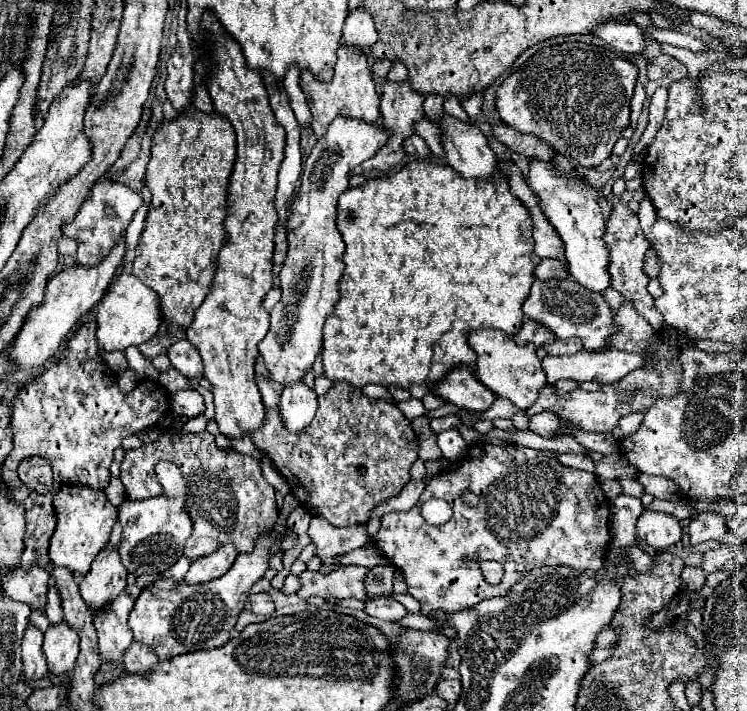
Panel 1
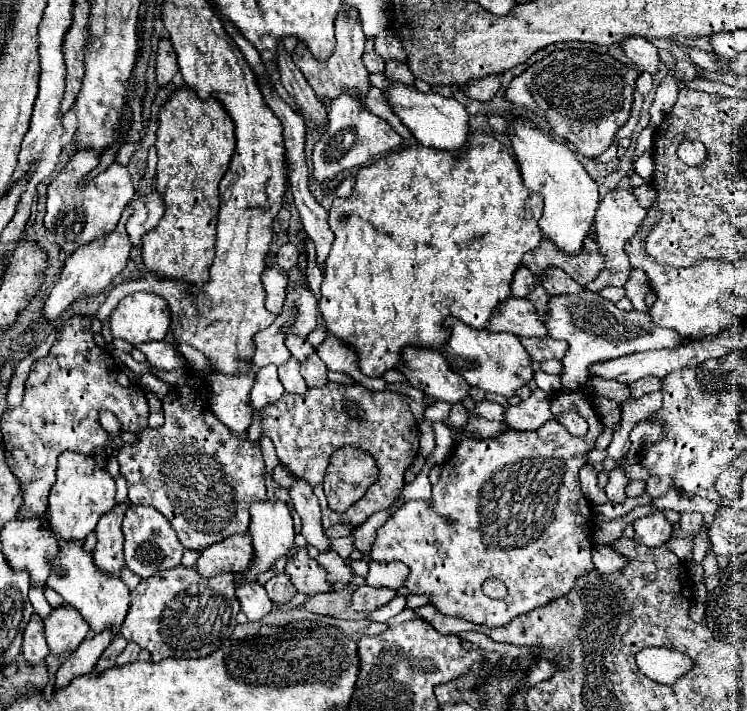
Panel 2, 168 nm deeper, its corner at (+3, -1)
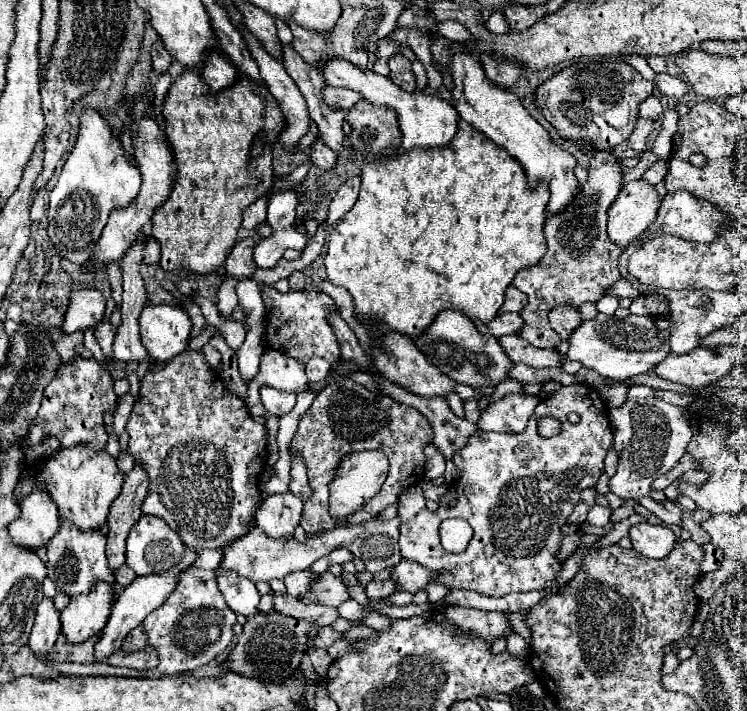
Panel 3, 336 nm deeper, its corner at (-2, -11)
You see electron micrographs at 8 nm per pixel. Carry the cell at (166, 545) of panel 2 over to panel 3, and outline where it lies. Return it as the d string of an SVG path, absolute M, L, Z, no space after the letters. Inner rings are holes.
M141 516L127 538L127 566L137 576L163 574L175 568L183 558L183 542L163 520Z

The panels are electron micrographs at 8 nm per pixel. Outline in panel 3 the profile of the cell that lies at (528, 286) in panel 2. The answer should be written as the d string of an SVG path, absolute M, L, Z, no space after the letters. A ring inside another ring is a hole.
M509 286L507 298L505 298L505 304L503 304L503 312L519 312L523 308L523 304L527 304L527 296L519 288Z

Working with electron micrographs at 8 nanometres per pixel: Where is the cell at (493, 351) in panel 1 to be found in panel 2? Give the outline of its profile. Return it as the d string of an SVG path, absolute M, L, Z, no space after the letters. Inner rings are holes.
M446 318L444 326L450 330L448 342L440 348L440 354L446 358L450 370L460 374L470 386L478 386L486 392L502 394L506 398L514 396L528 380L532 380L532 360L520 344L520 338L506 332L488 332L476 330L458 322L458 318Z

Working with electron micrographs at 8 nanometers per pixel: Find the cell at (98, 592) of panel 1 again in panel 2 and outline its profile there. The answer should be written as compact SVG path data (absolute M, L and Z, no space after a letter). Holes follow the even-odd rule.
M130 500L116 504L114 510L110 510L106 516L102 516L96 526L98 544L94 548L94 562L106 574L118 576L124 566L124 554L122 554L124 534L122 534L120 526L122 526L122 518L124 518L124 512L128 510L128 506L130 506Z

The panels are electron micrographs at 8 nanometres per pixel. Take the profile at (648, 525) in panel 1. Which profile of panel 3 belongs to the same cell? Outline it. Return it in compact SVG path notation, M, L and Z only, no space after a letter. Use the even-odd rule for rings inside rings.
M647 522L631 526L629 538L631 538L633 550L651 558L663 558L675 546L675 534L667 526L655 526Z

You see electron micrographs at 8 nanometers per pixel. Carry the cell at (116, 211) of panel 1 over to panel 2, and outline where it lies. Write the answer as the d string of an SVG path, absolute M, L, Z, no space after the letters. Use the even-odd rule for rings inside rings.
M80 148L72 154L72 158L66 162L60 174L48 184L48 192L46 192L48 212L44 216L44 228L50 234L58 234L54 236L54 242L66 254L72 254L76 248L104 234L110 234L116 228L122 216L122 210L130 204L130 200L136 194L128 166L118 162L112 162L110 168L106 168L104 172L88 180L88 174L98 166L98 162L100 162L100 154L96 150ZM66 234L72 234L70 240L66 240Z

